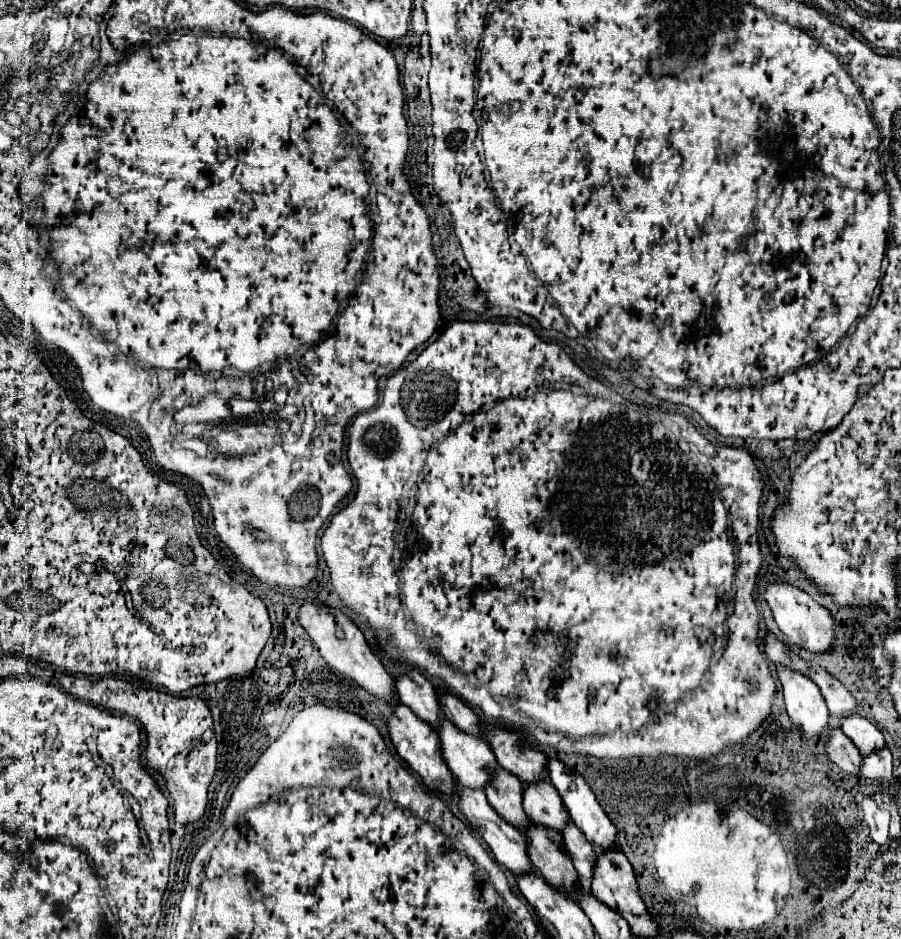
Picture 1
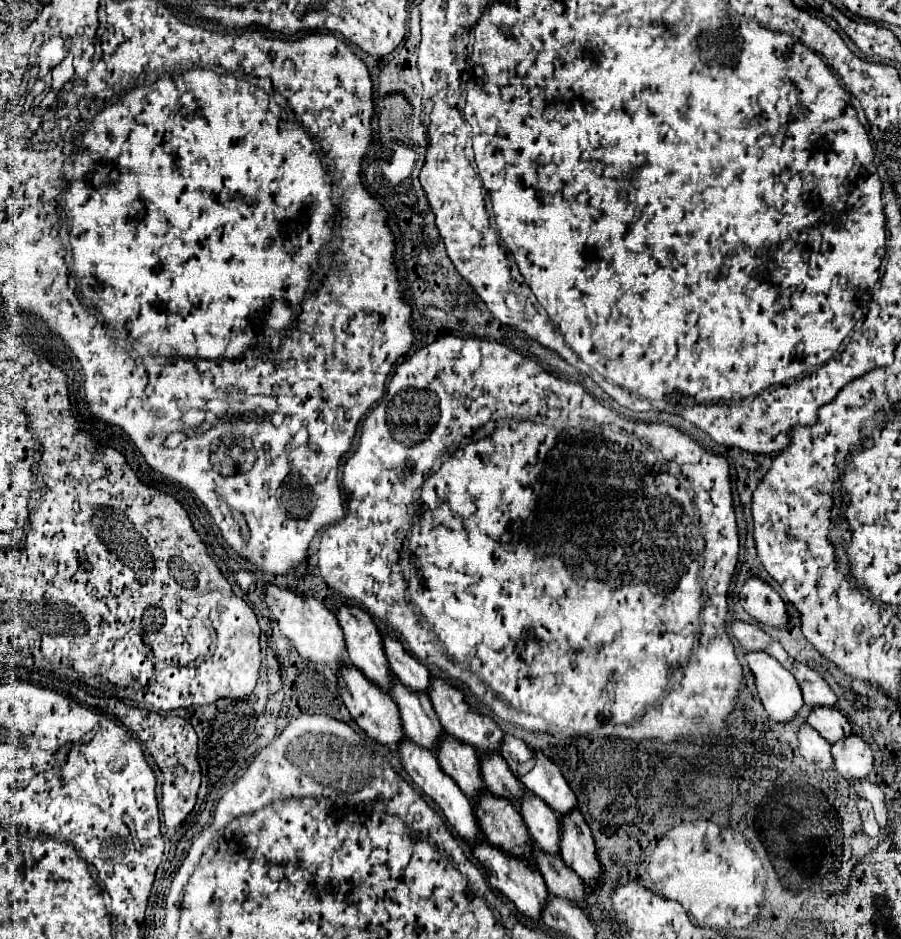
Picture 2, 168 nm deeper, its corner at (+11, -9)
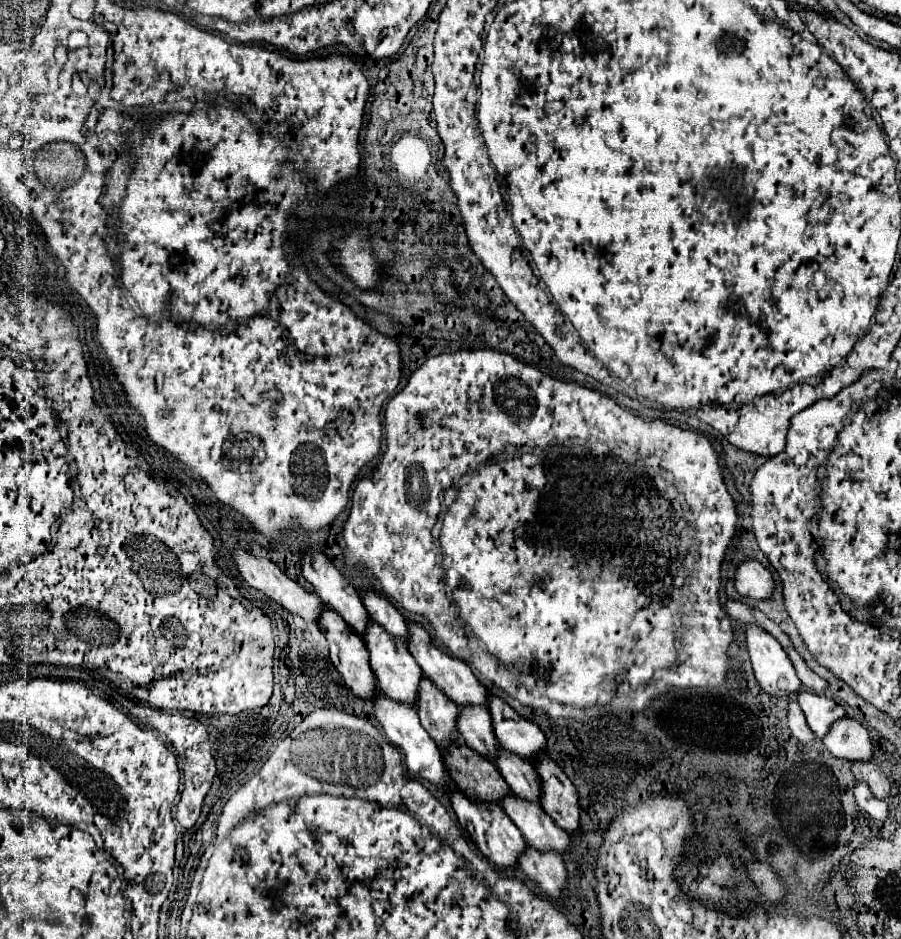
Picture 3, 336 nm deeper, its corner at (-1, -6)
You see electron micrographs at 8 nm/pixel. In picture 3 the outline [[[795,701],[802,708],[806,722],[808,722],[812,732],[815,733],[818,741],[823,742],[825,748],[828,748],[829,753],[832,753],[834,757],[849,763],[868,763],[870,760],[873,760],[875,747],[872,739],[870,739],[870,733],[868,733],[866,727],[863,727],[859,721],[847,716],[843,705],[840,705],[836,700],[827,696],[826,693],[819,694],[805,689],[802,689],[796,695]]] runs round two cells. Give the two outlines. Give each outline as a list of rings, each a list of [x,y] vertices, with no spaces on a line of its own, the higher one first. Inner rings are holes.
[[[802,689],[795,697],[799,707],[802,708],[806,722],[818,741],[831,732],[832,725],[836,721],[846,717],[846,709],[836,700],[827,696],[826,693],[819,694]]]
[[[850,716],[836,721],[831,732],[825,735],[821,742],[828,748],[829,753],[845,762],[868,763],[873,760],[875,747],[870,733]]]

